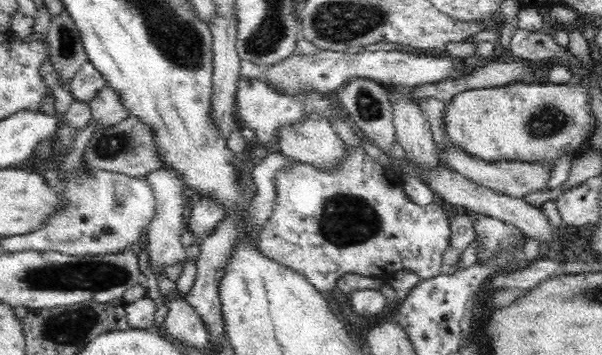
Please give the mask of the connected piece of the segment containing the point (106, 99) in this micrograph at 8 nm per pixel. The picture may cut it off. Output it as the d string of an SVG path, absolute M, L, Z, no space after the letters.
M108 85L90 100L89 106L94 120L101 127L116 126L130 116L119 93Z

